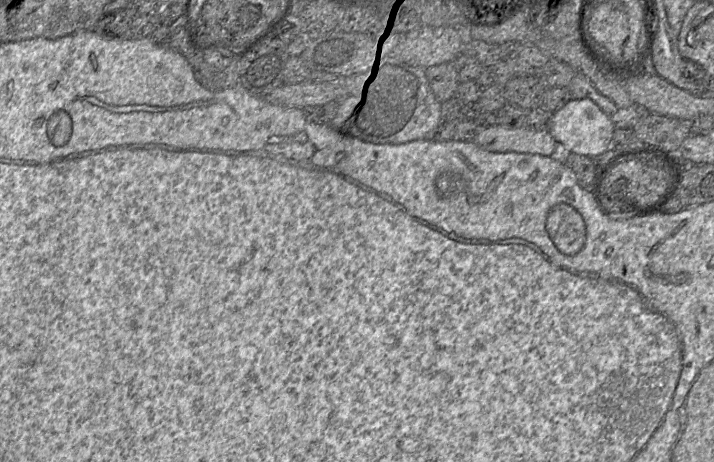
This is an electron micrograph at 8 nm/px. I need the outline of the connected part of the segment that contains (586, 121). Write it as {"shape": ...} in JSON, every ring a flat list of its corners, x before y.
{"shape":[[572,99,564,107,552,113,548,131,558,144,563,144,571,153,598,157,612,147,615,126,608,115,590,99]]}

